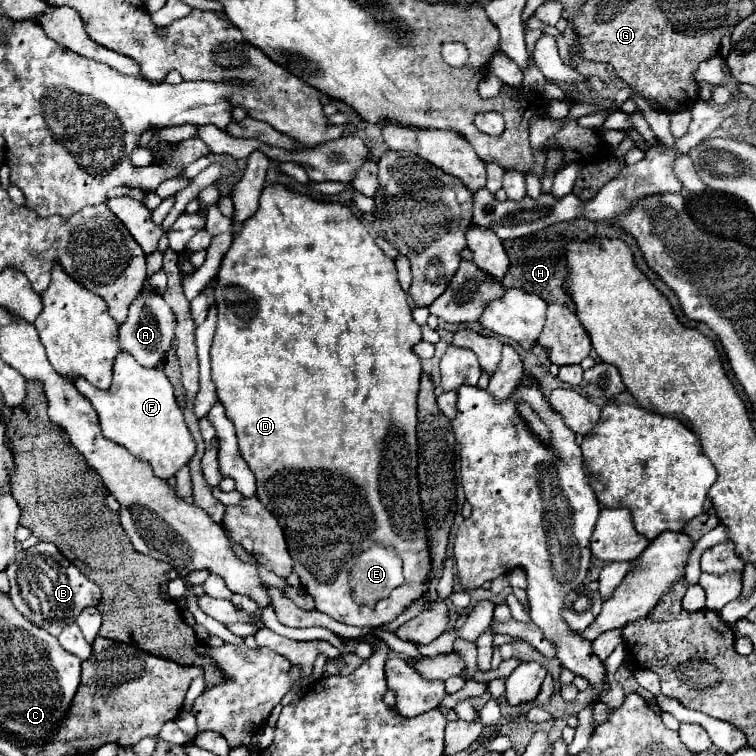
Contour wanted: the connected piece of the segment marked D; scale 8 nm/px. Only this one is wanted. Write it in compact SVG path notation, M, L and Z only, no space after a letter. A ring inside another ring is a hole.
M281 184L265 186L259 210L251 216L237 236L233 236L233 244L223 256L219 274L217 274L217 330L211 346L211 372L213 382L217 386L219 402L225 408L227 418L235 424L239 450L247 466L253 470L257 480L257 498L265 504L275 518L279 520L289 552L295 564L295 572L301 578L305 592L315 598L317 610L331 616L337 622L351 626L385 626L393 622L399 614L405 612L415 600L423 598L429 582L431 568L431 550L429 550L429 534L425 528L423 506L419 498L419 480L417 480L417 392L419 392L419 376L421 376L421 358L413 352L413 346L421 342L421 328L411 318L407 292L401 290L397 280L395 262L389 260L383 250L375 244L373 236L365 228L365 224L355 218L349 208L335 202L317 202L309 196L295 194ZM373 544L387 544L391 548L401 550L401 560L405 564L405 584L389 596L389 600L381 600L377 608L365 608L353 604L349 596L349 570L357 552L365 552Z

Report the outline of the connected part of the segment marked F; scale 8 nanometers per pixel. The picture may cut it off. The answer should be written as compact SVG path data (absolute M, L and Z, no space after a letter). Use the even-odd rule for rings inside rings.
M121 352L115 360L113 384L109 390L99 390L81 378L75 380L75 388L93 404L103 436L127 448L133 456L147 460L161 480L175 476L175 472L193 458L195 440L187 430L173 386L161 370L143 368L133 360L133 356Z

